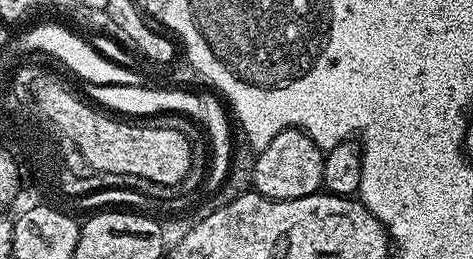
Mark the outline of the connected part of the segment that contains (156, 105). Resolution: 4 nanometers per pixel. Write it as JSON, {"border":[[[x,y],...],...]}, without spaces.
{"border":[[[86,85],[86,97],[106,111],[122,117],[139,115],[155,115],[161,112],[175,112],[182,114],[197,123],[203,130],[208,147],[208,173],[203,181],[202,191],[211,196],[221,188],[222,182],[229,173],[230,158],[232,156],[232,127],[231,120],[218,95],[207,92],[189,92],[187,90],[167,90],[165,88],[149,88],[148,85]]]}

